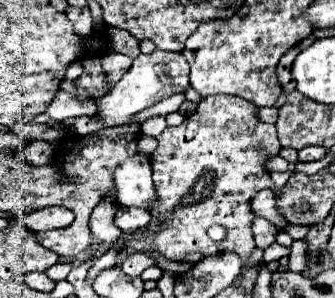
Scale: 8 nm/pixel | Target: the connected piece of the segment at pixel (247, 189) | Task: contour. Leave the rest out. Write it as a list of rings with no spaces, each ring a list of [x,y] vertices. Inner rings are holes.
[[[210,95],[204,97],[198,103],[198,109],[184,119],[178,127],[166,127],[156,139],[158,149],[150,155],[152,171],[154,171],[154,185],[158,191],[158,201],[150,209],[152,221],[146,229],[138,229],[132,233],[122,233],[116,247],[120,247],[118,263],[126,257],[126,253],[132,251],[160,251],[166,259],[180,261],[188,257],[190,253],[202,253],[202,255],[216,255],[216,253],[236,253],[242,261],[250,259],[252,251],[256,249],[254,237],[250,231],[252,225],[252,209],[250,199],[260,191],[270,187],[272,181],[264,167],[266,155],[276,155],[280,149],[276,127],[266,125],[256,115],[258,107],[250,101],[244,101],[236,95]],[[212,225],[222,225],[226,229],[226,239],[220,243],[214,243],[206,231]]]

